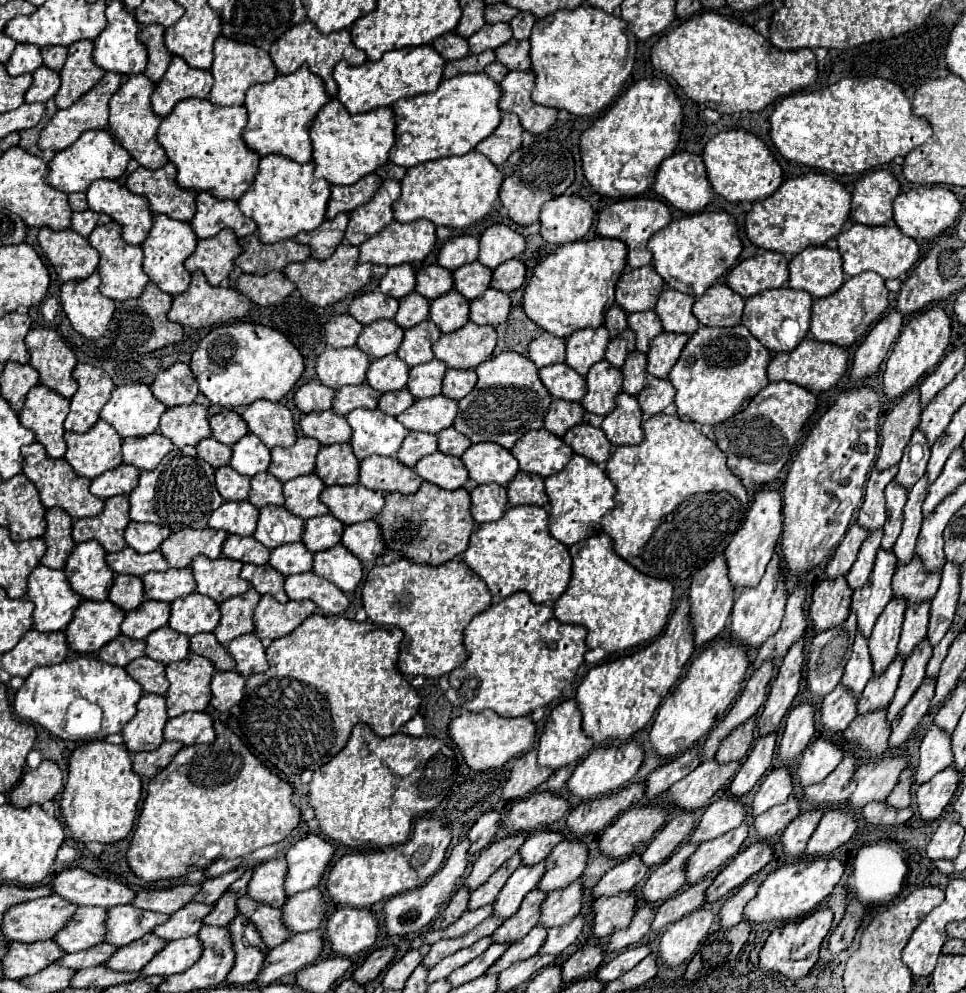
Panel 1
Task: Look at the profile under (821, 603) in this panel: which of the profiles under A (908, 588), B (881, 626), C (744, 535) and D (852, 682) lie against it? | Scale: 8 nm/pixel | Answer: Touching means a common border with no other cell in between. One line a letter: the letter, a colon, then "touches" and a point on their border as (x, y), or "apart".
A: apart
B: apart
C: apart
D: apart

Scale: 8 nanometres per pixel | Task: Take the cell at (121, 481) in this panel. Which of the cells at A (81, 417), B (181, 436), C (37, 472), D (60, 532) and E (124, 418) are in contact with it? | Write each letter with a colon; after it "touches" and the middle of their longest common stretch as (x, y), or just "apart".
A: apart
B: apart
C: touches (94, 494)
D: apart
E: apart

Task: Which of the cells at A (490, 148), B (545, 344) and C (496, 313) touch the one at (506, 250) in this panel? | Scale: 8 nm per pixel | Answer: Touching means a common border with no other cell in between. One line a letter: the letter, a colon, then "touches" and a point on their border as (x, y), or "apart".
A: apart
B: apart
C: apart

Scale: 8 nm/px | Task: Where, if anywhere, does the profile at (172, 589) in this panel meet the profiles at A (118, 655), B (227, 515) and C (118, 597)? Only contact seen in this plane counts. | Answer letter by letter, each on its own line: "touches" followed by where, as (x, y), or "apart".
A: apart
B: apart
C: touches (144, 587)

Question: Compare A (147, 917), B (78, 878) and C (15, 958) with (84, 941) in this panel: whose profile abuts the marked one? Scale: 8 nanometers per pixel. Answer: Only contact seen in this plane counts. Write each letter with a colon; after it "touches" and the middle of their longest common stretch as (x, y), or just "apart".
A: touches (103, 924)
B: touches (92, 905)
C: touches (58, 946)

